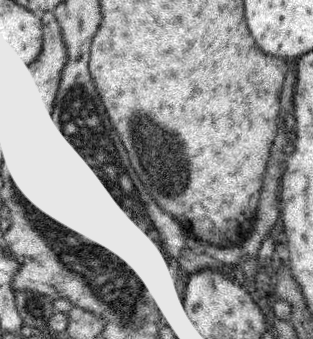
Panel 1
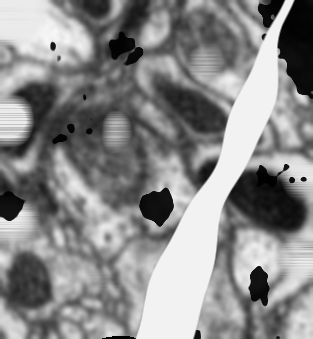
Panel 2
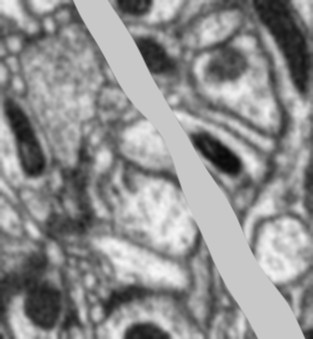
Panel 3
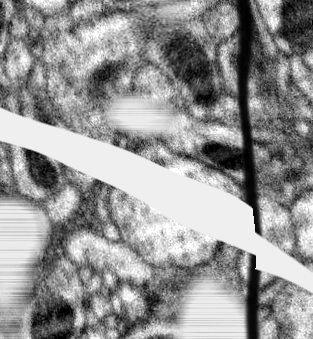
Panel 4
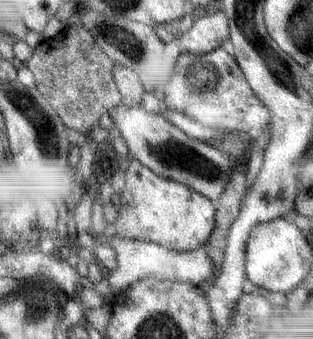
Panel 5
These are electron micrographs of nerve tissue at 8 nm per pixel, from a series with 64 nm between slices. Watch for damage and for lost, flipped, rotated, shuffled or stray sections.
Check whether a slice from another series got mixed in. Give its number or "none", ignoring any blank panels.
1

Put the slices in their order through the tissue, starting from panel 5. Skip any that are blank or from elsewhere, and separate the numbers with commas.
5, 3, 4, 2

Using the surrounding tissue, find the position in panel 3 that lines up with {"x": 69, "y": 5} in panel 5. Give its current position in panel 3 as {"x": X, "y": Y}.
{"x": 65, "y": 7}

